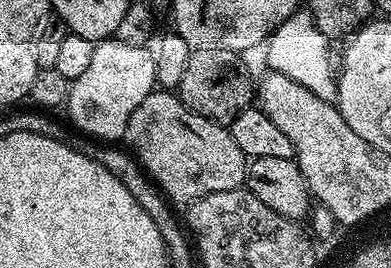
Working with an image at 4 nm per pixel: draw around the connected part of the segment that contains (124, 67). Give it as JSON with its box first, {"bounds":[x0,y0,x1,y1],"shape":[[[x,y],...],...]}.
{"bounds":[69,37,157,141],"shape":[[[115,37],[102,39],[93,44],[93,48],[95,54],[89,68],[69,84],[69,119],[82,135],[97,141],[121,141],[125,138],[131,113],[135,113],[135,109],[139,109],[142,101],[157,87],[153,53],[148,46],[127,45]]]}

